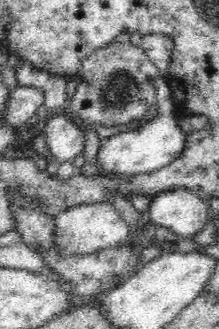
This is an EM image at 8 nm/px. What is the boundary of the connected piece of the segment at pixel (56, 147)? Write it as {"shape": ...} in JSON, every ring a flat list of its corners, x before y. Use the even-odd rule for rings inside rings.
{"shape":[[52,112,52,116,44,120,40,127,45,132,47,148,57,162,73,162,77,155,84,152,83,131,65,114]]}

